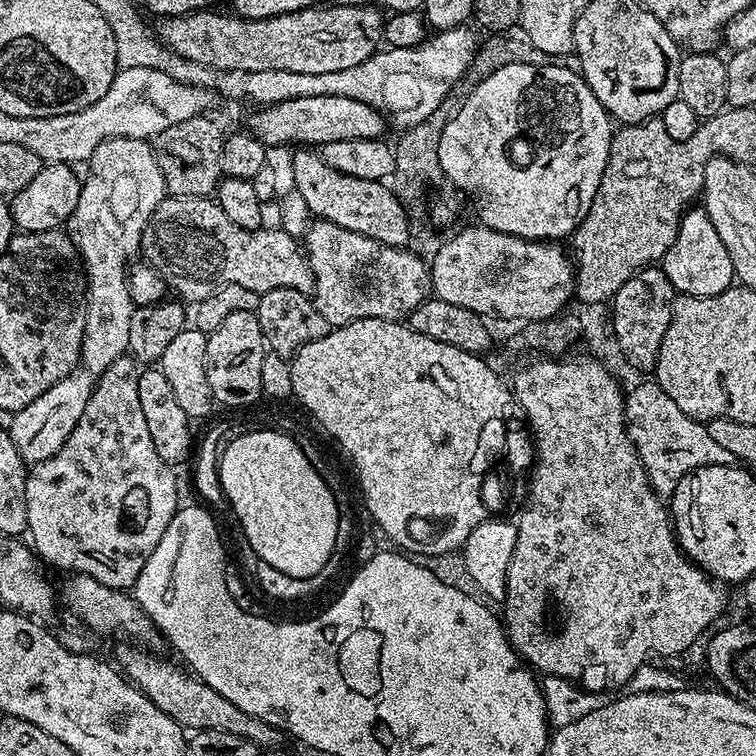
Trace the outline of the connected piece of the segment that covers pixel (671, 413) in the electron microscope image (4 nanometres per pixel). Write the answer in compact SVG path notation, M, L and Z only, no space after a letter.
M655 382L627 389L624 397L624 424L628 427L628 436L636 447L650 486L661 498L671 497L676 483L696 468L737 463L730 450L722 450L722 446L710 438L707 423L682 414L682 409L670 399L670 394L666 394L666 390L662 390L662 386Z

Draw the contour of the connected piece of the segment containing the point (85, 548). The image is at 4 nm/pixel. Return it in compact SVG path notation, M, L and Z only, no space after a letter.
M128 354L119 356L100 376L78 426L66 438L66 446L54 458L31 465L26 478L27 535L32 536L30 544L35 555L41 561L65 568L68 574L89 576L104 586L121 590L135 585L146 558L162 542L162 534L166 534L166 526L170 526L181 503L173 465L158 458L158 450L154 450L150 439L138 402L139 377L137 361Z

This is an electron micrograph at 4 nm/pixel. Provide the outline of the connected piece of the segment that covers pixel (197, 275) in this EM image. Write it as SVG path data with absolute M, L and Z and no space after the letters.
M169 195L158 206L158 210L154 210L144 231L144 237L140 239L139 251L142 256L144 252L143 259L154 270L158 270L158 274L167 282L169 289L177 297L189 300L188 302L206 298L211 292L227 284L246 286L246 290L258 293L279 288L309 294L315 293L316 290L312 267L308 265L305 249L297 237L284 232L279 226L273 228L261 226L254 232L239 228L234 222L230 222L230 218L226 218L226 210L222 210L219 203L212 198Z

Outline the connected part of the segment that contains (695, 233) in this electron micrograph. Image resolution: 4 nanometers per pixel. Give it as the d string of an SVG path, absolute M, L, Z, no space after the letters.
M694 206L684 213L678 238L660 261L660 267L677 293L688 296L710 297L720 294L731 287L736 278L724 242L700 206Z

